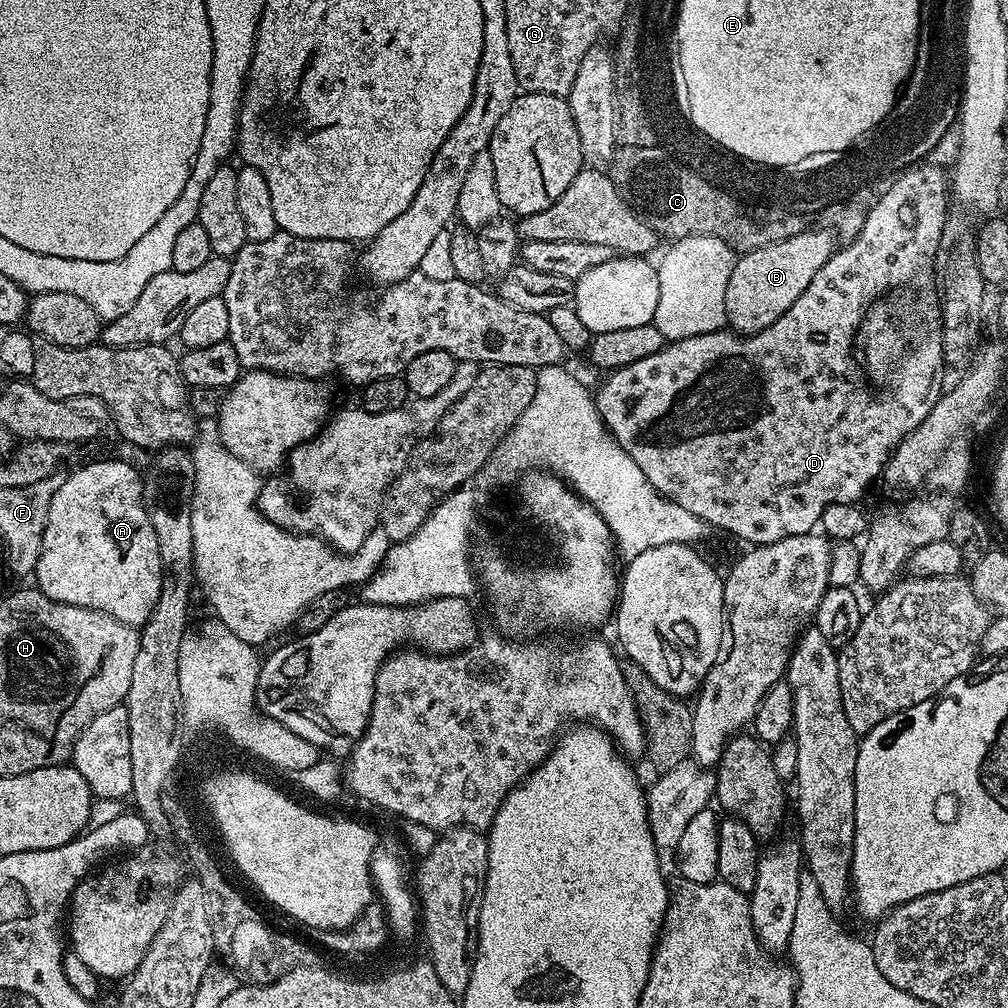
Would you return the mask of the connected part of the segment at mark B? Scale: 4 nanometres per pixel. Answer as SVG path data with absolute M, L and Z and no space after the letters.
M814 232L736 261L730 280L726 283L725 314L731 331L739 332L741 336L753 336L756 332L766 330L766 326L778 322L778 318L782 318L782 314L786 314L786 310L798 302L802 290L810 286L814 274L826 266L836 249L827 233Z

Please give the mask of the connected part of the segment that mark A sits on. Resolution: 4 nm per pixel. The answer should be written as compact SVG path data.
M96 460L93 464L82 465L77 472L70 473L68 477L65 475L50 502L50 514L48 515L46 530L42 538L42 551L40 551L40 557L36 563L34 573L34 579L36 579L34 580L35 587L39 588L42 594L46 594L46 598L50 598L54 602L98 610L110 618L118 618L118 622L128 624L134 629L139 629L140 625L146 622L146 618L150 618L150 610L154 610L154 606L158 602L158 594L162 590L163 577L162 558L158 554L158 538L154 534L152 513L146 503L146 496L144 500L144 484L140 481L140 476L136 473L135 466L127 464L124 460Z

